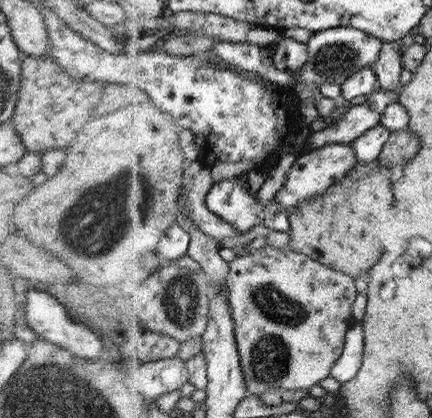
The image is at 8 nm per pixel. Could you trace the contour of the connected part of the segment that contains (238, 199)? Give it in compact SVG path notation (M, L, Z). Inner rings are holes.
M238 177L215 184L207 196L207 201L208 206L224 220L232 223L240 234L251 231L251 228L257 225L265 225L277 231L290 232L292 229L292 220L284 205L281 205L276 199L271 203L262 203L260 193L251 193L249 182L241 182Z

